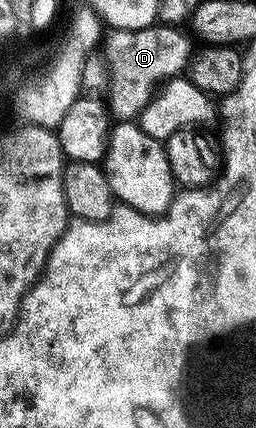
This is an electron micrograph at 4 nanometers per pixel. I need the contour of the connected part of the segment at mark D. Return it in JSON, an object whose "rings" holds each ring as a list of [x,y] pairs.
{"rings":[[[151,26],[140,30],[120,28],[105,37],[106,60],[110,63],[108,108],[115,121],[133,121],[167,81],[181,77],[189,69],[191,37],[181,31],[183,29],[178,26]]]}

